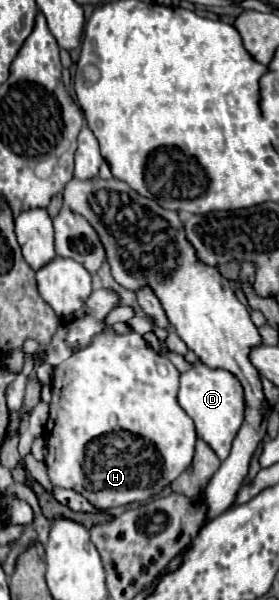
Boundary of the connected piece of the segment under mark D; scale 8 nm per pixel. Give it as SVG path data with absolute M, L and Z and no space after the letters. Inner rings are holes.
M196 364L180 376L178 404L194 420L198 438L204 440L220 460L224 460L230 454L232 440L244 420L242 386L238 380L226 370L212 370L204 364Z

